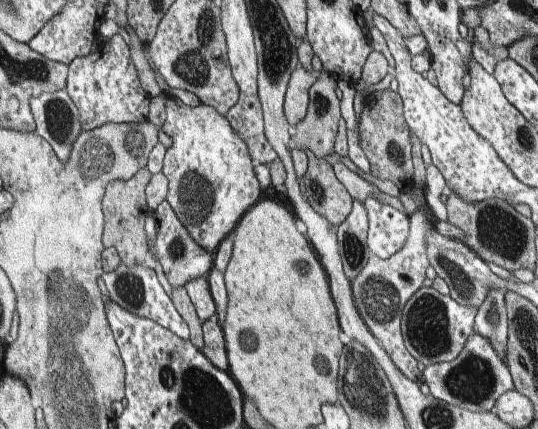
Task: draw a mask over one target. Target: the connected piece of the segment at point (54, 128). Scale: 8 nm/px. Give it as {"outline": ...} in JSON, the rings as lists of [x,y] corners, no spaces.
{"outline":[[[66,90],[31,97],[30,107],[37,122],[35,132],[52,145],[65,163],[82,132],[82,117]]]}

